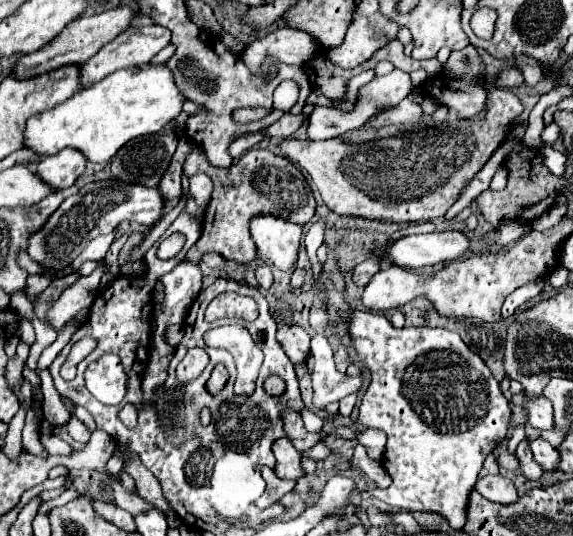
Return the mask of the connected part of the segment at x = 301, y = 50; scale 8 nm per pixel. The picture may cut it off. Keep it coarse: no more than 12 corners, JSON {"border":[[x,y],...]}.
{"border":[[285,26],[251,42],[243,62],[259,74],[267,58],[302,66],[318,49],[307,32]]}

